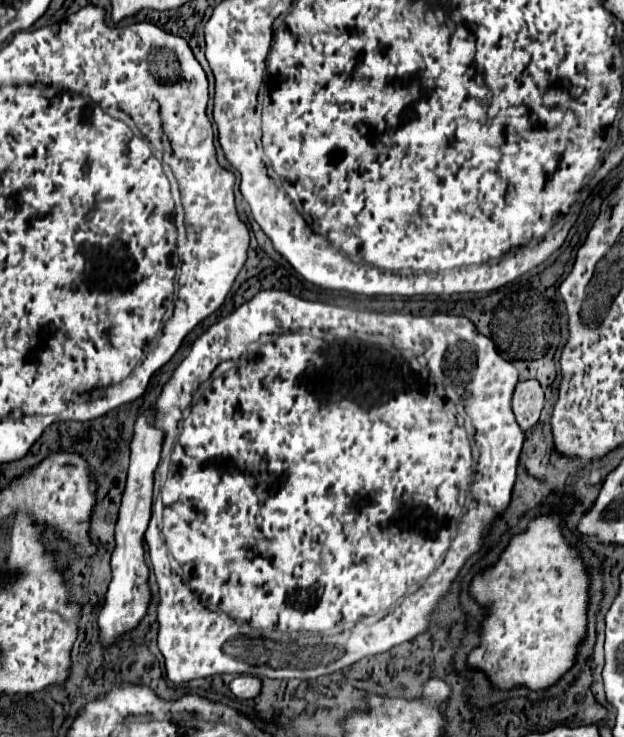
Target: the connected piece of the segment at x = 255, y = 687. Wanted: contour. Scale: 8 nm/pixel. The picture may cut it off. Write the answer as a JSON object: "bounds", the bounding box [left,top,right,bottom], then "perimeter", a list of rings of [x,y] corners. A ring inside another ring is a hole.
{"bounds":[231,675,261,699],"perimeter":[[[239,675],[233,683],[231,683],[231,691],[235,697],[239,699],[253,699],[259,695],[261,691],[261,679],[251,677],[251,675]]]}

